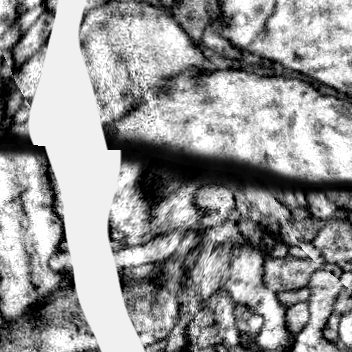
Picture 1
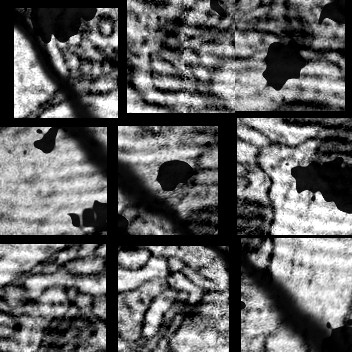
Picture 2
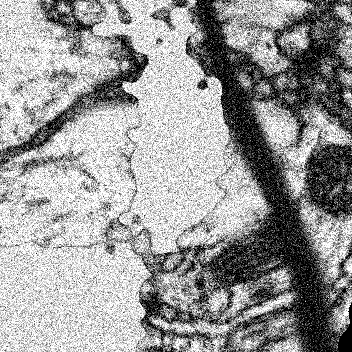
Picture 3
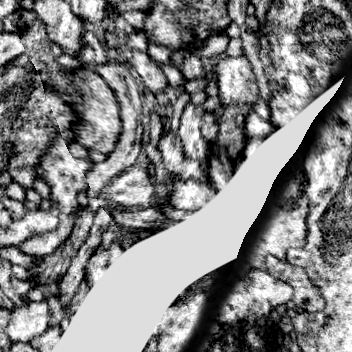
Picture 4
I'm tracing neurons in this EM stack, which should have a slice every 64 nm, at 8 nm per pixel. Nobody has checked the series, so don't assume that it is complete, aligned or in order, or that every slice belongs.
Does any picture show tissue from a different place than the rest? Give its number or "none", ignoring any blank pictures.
4

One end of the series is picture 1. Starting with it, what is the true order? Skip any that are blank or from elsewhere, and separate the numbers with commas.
1, 3, 2

